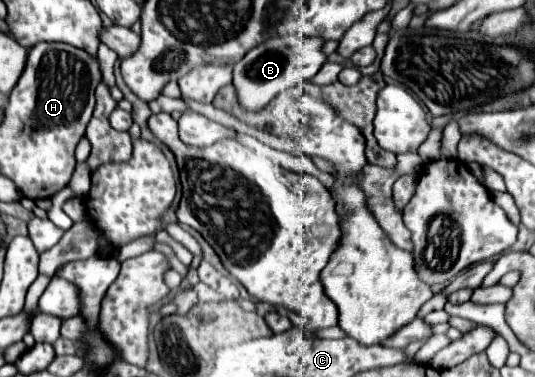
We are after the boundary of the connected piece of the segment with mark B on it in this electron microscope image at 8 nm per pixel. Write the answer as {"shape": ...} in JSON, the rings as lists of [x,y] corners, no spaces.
{"shape":[[[300,34],[274,36],[254,46],[238,64],[234,64],[234,86],[242,106],[246,106],[246,110],[260,110],[278,92],[314,78],[328,58],[322,48],[324,38],[304,38]]]}

